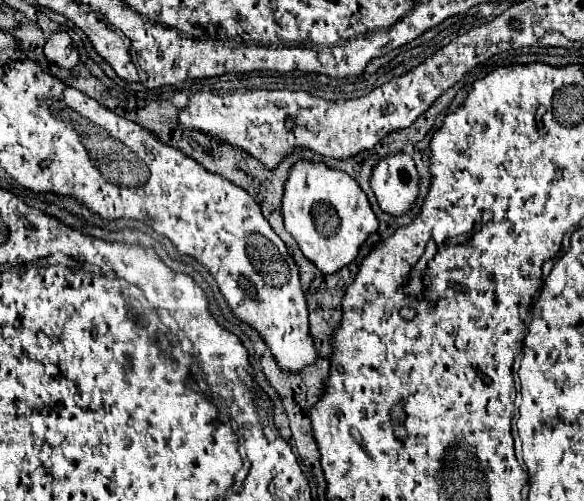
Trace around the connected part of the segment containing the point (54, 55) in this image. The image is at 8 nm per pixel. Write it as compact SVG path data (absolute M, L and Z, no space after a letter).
M54 32L48 36L44 46L44 54L50 62L56 62L62 68L74 68L80 62L78 48L74 40L66 32Z

